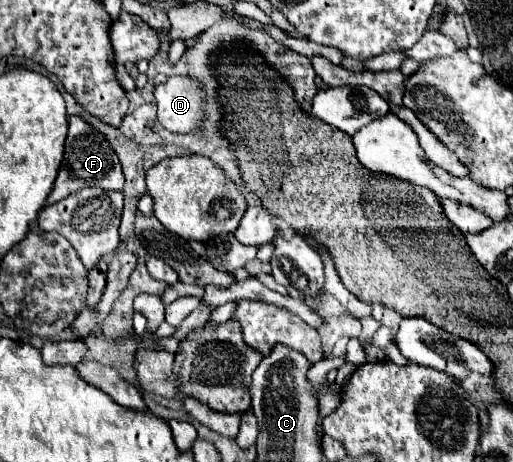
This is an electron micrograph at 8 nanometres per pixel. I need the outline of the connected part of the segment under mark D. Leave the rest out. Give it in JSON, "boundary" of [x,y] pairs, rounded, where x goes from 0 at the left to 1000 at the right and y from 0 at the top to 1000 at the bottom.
{"boundary":[[[331,165],[327,177],[300,195],[308,225],[308,260],[331,286],[374,286],[390,273],[394,195],[366,165]]]}

